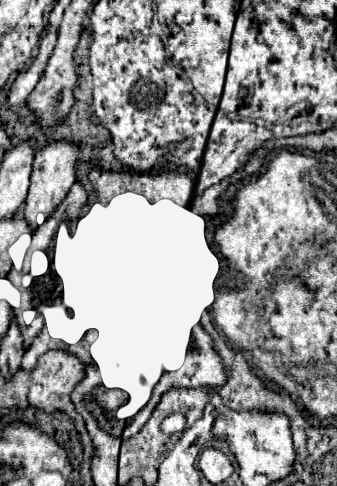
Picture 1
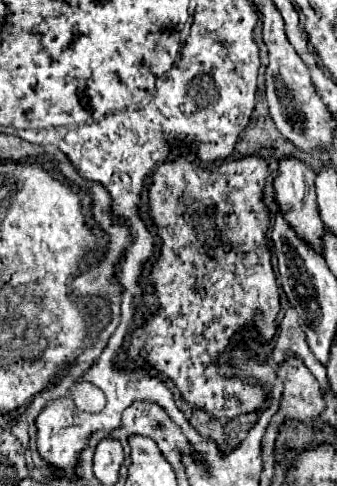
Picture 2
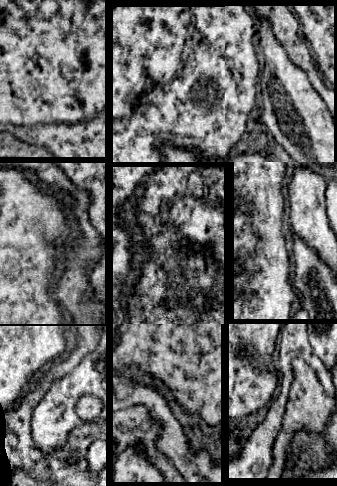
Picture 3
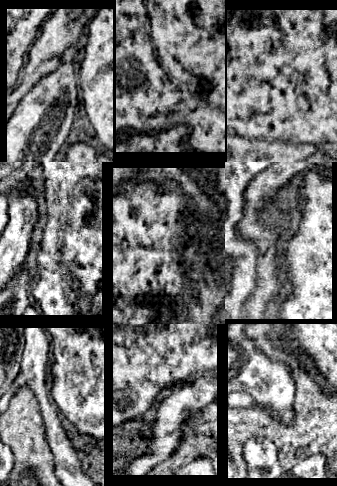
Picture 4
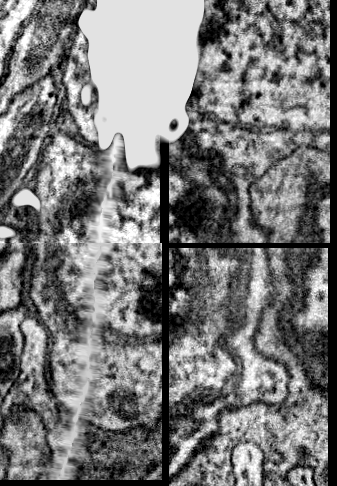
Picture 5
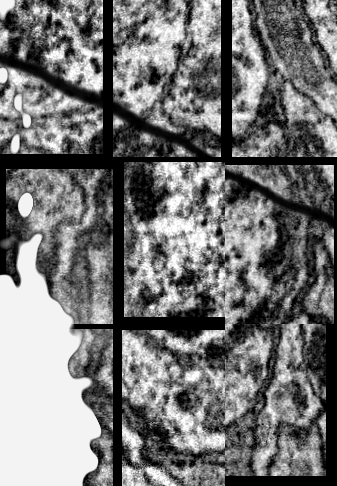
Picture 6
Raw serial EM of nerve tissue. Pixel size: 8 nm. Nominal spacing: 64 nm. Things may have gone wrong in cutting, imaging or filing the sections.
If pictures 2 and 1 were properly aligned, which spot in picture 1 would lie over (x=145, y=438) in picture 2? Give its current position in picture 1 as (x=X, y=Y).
(x=185, y=437)

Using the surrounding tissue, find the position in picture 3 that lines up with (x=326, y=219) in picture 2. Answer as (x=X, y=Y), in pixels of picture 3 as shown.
(x=335, y=213)

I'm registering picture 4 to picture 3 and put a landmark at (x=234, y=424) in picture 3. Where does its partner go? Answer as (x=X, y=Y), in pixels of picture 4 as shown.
(x=97, y=436)

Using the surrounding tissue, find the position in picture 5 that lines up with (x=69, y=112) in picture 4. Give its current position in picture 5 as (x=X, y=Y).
(x=53, y=110)

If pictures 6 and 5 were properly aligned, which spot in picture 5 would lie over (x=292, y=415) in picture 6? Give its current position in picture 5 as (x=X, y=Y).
(x=27, y=430)

